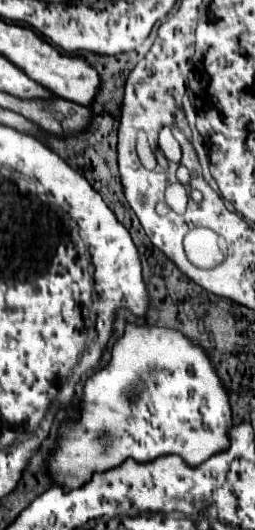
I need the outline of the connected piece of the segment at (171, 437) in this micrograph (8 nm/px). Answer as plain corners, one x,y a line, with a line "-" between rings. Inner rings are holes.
128,325
124,337
118,338
114,344
108,365
86,381
82,405
84,409
80,419
76,423
62,425
58,449
46,461
54,483
66,489
80,487
94,471
118,467
128,457
138,463
146,463
160,455
174,453
188,465
198,465
228,447
228,429
232,419
228,393
222,387
206,351
174,329

